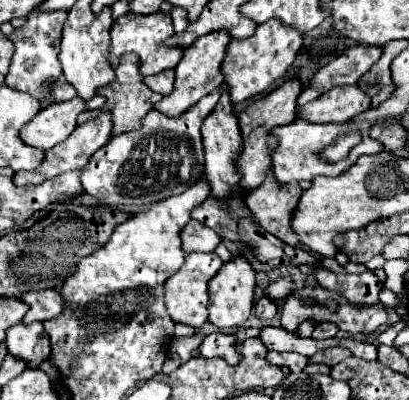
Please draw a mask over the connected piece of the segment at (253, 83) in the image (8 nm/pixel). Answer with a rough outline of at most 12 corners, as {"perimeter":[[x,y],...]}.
{"perimeter":[[277,19],[233,39],[221,63],[231,103],[265,93],[301,33]]}

